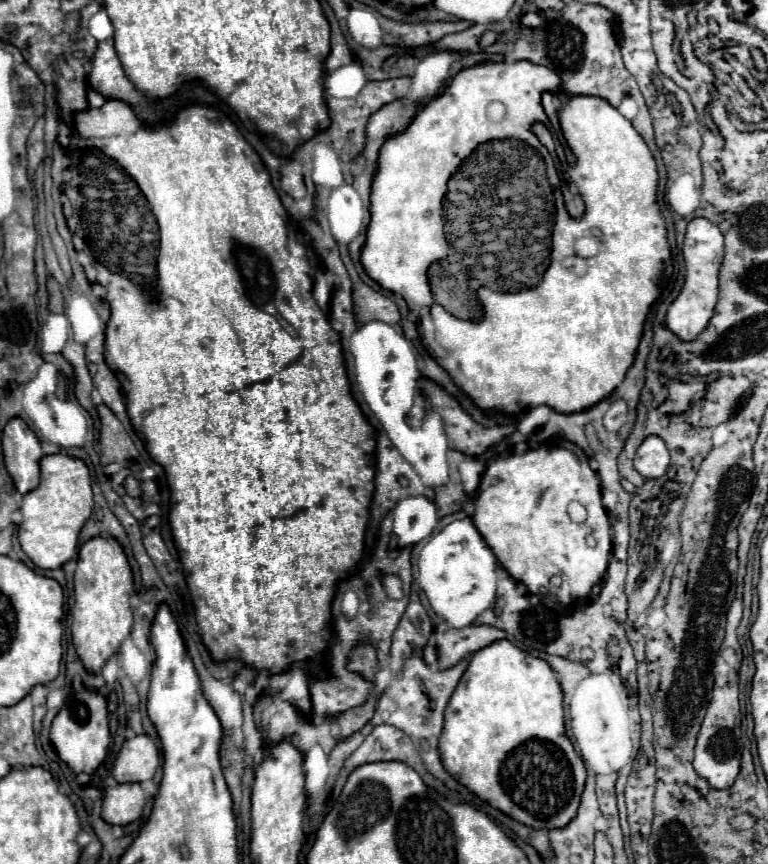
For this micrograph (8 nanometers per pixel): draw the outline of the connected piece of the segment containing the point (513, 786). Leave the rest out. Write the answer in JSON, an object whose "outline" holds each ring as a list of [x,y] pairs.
{"outline":[[[509,640],[491,642],[491,646],[485,646],[483,650],[477,650],[475,654],[471,654],[467,670],[463,672],[463,676],[461,676],[461,680],[459,680],[459,684],[457,684],[457,688],[455,688],[449,704],[447,704],[447,708],[445,708],[445,722],[443,722],[443,732],[441,732],[441,738],[439,738],[438,750],[441,752],[441,760],[443,760],[445,770],[451,776],[455,776],[463,786],[467,786],[471,792],[475,792],[481,800],[489,802],[493,808],[509,814],[511,818],[519,820],[521,824],[527,824],[527,826],[533,826],[533,828],[551,830],[551,828],[567,826],[573,820],[573,816],[577,814],[579,798],[581,798],[587,774],[585,774],[585,764],[583,764],[581,756],[575,752],[571,740],[565,734],[561,686],[559,686],[559,682],[555,678],[555,672],[551,670],[551,666],[545,660],[527,654],[525,650],[521,650],[519,646],[515,646]]]}

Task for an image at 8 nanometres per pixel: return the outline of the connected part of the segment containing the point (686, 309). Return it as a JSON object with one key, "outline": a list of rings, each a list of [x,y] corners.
{"outline":[[[693,218],[687,224],[687,232],[685,232],[683,260],[685,260],[685,282],[677,298],[667,308],[667,328],[681,340],[695,340],[707,328],[713,316],[713,308],[717,304],[717,294],[719,294],[717,276],[719,276],[719,266],[723,262],[721,230],[707,218]]]}

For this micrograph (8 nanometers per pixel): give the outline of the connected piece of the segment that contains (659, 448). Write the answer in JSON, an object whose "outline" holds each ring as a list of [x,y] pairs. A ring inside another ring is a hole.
{"outline":[[[647,436],[635,452],[633,464],[645,478],[661,478],[669,468],[669,450],[659,436]]]}

